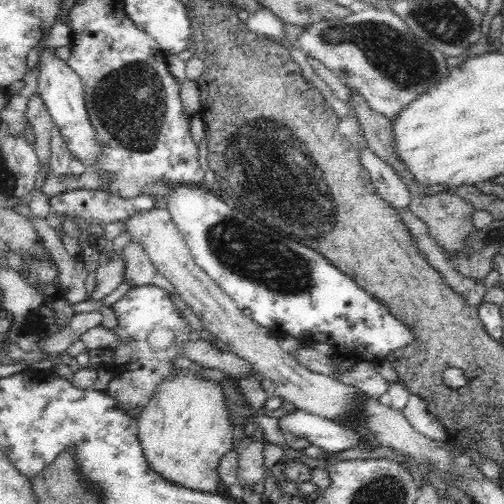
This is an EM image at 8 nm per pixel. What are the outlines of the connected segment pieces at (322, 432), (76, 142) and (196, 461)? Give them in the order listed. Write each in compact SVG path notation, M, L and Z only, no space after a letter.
M297 409L280 419L279 429L296 439L308 439L312 445L323 449L325 456L367 444L354 429Z
M48 48L40 53L37 71L37 94L42 97L53 125L56 125L56 128L60 129L60 135L64 136L62 139L66 141L66 149L70 154L81 160L87 170L91 170L91 166L97 159L99 146L95 139L94 127L90 124L87 115L84 87L80 77L68 66L66 61L56 57L55 48Z
M174 369L174 374L164 377L164 382L156 388L156 396L152 396L148 406L141 412L138 422L138 439L146 461L164 479L195 491L217 493L222 489L218 465L222 456L234 448L233 428L222 384L204 378L200 372Z

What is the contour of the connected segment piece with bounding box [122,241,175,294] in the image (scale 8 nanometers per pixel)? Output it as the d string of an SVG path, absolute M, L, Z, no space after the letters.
M125 242L122 259L126 264L123 281L130 282L135 287L155 285L165 289L170 294L175 293L175 286L168 282L165 276L159 274L148 254L138 242Z

